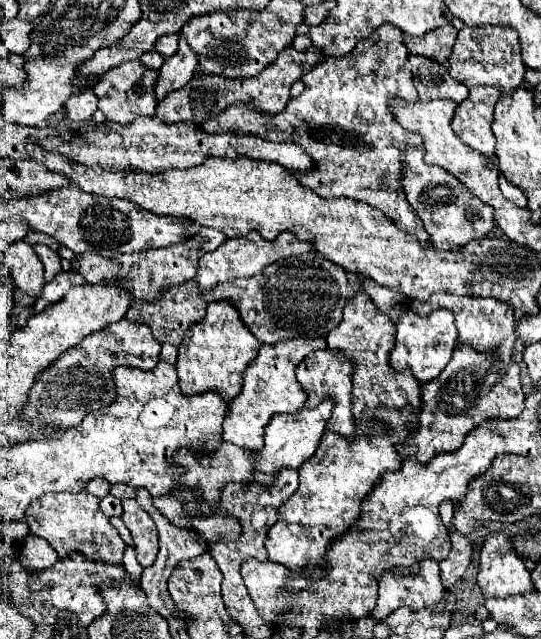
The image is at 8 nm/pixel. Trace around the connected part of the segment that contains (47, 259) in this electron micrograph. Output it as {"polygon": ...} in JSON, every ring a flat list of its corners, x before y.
{"polygon":[[36,244,34,248,36,248,36,254,40,256,40,260,44,264,44,280,52,280,52,276,62,272,60,256,54,250,50,250,48,246,42,246,42,244]]}

